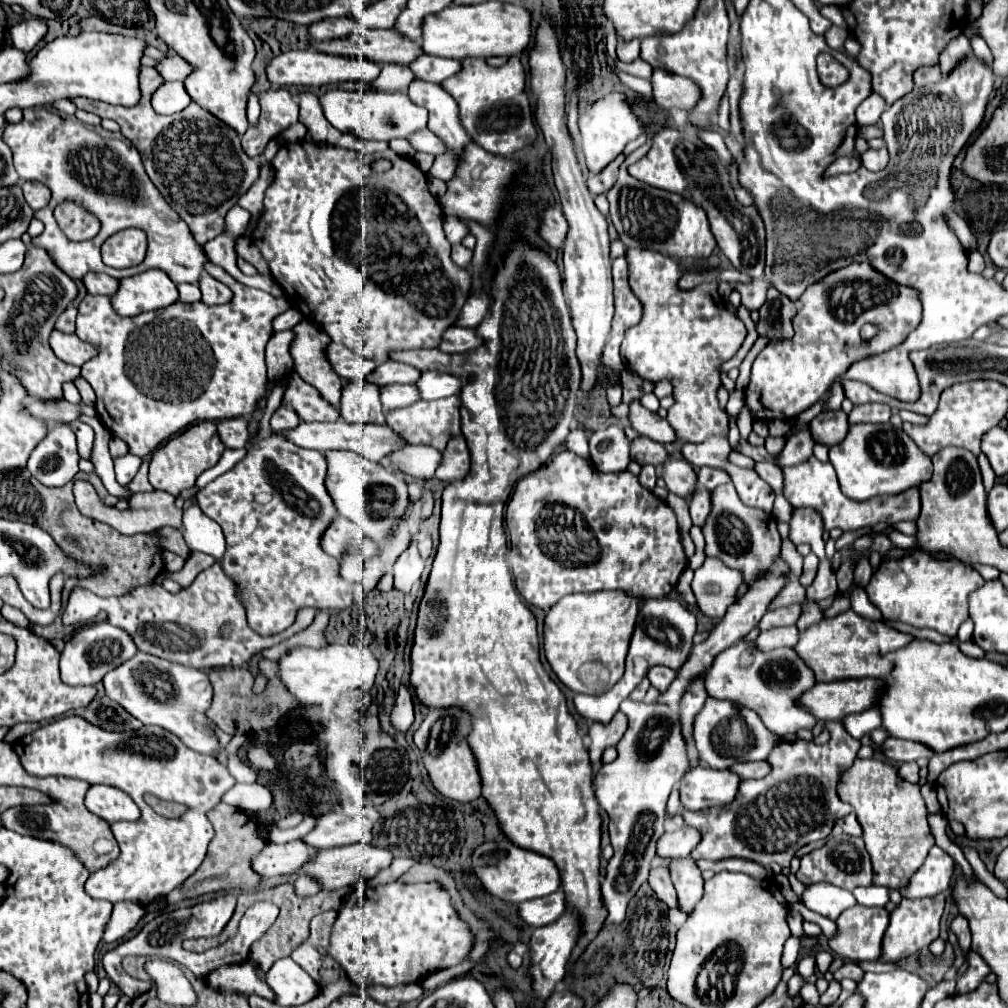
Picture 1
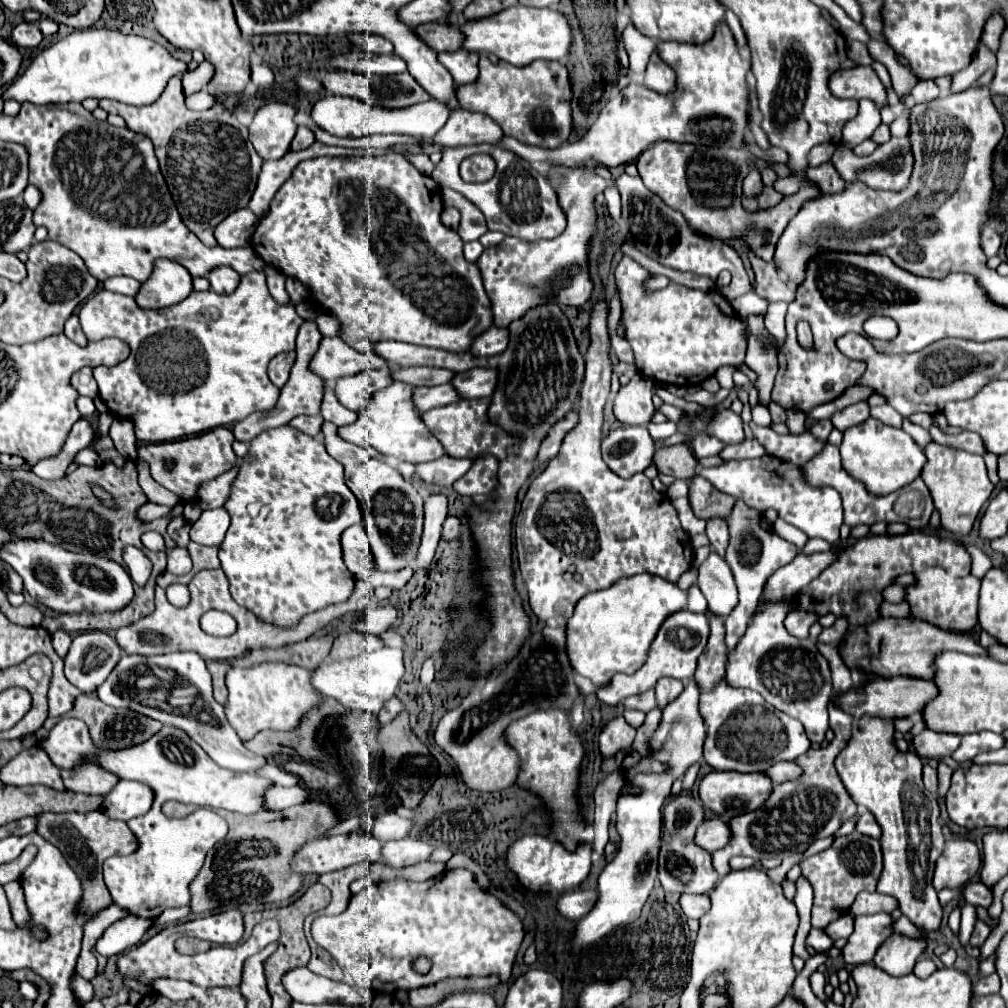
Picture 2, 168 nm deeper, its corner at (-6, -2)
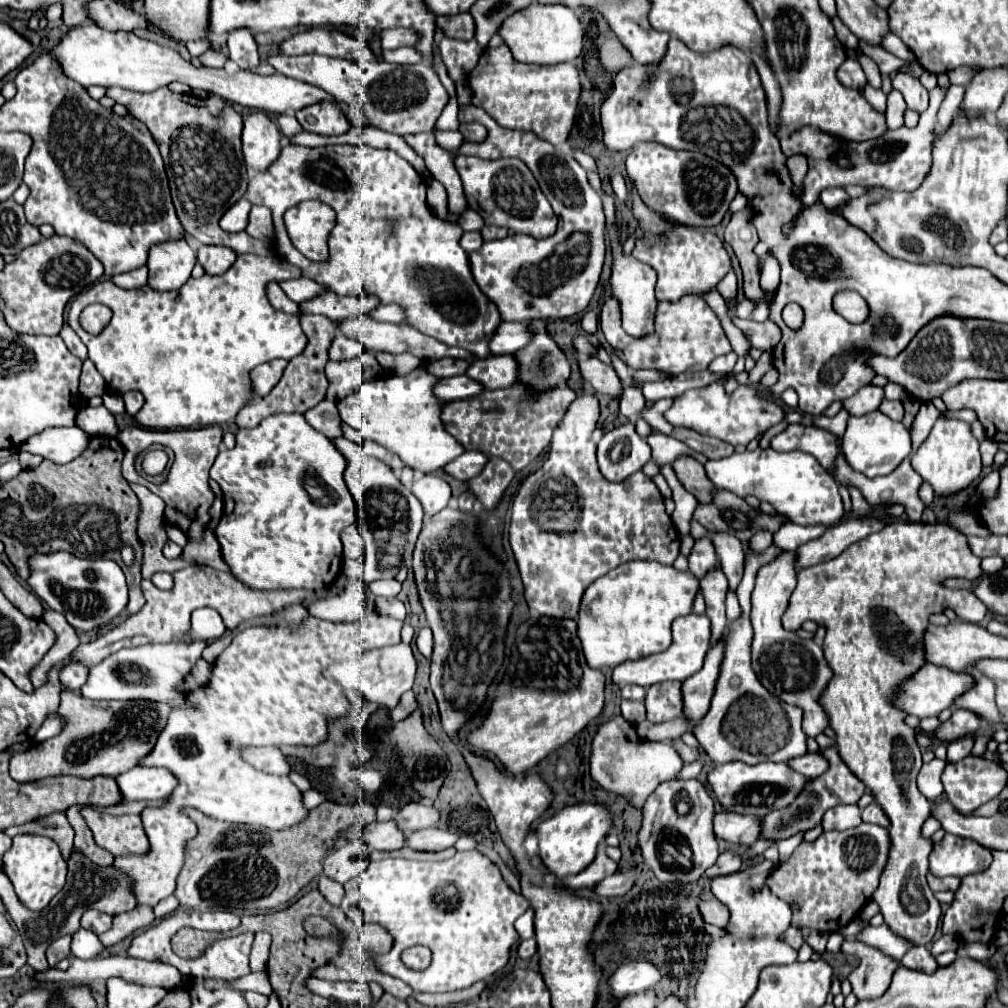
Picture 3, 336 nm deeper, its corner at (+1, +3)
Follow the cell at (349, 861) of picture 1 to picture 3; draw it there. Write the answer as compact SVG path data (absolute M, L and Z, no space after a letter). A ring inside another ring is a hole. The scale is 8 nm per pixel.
M429 827L429 829L421 829L405 835L405 847L413 851L429 851L429 853L443 851L451 847L455 841L457 841L457 835L449 831L441 831L437 827Z

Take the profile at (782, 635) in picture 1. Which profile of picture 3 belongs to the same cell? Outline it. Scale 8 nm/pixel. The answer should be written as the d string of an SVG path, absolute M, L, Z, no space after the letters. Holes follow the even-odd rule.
M895 519L889 525L885 525L881 531L853 543L839 557L821 565L801 569L797 573L797 587L782 617L782 626L790 632L795 632L796 625L799 623L802 625L807 619L827 627L823 651L829 667L833 669L833 679L829 681L825 693L821 695L821 705L825 707L829 715L829 725L835 731L837 751L841 759L853 771L853 775L857 775L857 779L865 783L867 791L875 797L875 803L885 811L887 819L891 821L889 863L881 873L879 887L873 893L873 901L881 907L885 923L893 931L903 933L907 939L915 941L915 947L907 951L907 955L901 959L901 965L923 973L933 973L937 969L937 961L925 949L925 943L933 939L941 919L941 905L927 885L929 851L933 847L933 841L931 837L923 837L921 833L923 823L931 817L929 811L931 803L925 799L925 795L919 793L915 783L917 773L923 765L919 745L915 743L915 729L903 723L905 713L893 709L889 699L893 695L895 685L907 679L909 675L913 675L923 665L923 651L919 641L921 641L921 633L929 623L931 613L941 613L945 607L951 607L965 621L979 623L985 617L987 607L973 593L953 591L941 585L945 577L981 573L979 563L981 559L977 559L969 551L967 537L955 531L953 527L941 523L911 523L911 521Z

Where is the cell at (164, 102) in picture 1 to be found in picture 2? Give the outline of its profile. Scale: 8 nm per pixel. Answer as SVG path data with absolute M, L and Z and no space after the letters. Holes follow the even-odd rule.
M202 88L200 92L188 96L188 98L186 98L186 104L188 104L188 108L192 108L192 110L206 110L206 108L212 108L212 106L216 104L216 98L214 98L206 88Z

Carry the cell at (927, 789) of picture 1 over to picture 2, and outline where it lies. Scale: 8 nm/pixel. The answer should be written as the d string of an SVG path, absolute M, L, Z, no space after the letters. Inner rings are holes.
M938 762L938 776L940 776L940 794L938 796L944 796L948 792L948 786L950 786L952 768L946 766L944 762Z

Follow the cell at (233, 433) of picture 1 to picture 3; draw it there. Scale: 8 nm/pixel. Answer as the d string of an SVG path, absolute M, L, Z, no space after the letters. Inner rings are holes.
M301 315L301 327L307 335L305 351L301 351L301 355L297 355L289 361L281 381L275 385L275 389L267 397L263 397L257 403L245 405L237 413L235 423L237 423L239 429L257 427L257 423L261 423L261 419L265 419L269 415L277 415L277 413L305 413L307 409L313 409L319 401L323 401L325 391L327 391L327 379L325 379L325 373L323 373L323 367L329 361L327 349L329 349L333 337L335 337L337 327L325 315Z

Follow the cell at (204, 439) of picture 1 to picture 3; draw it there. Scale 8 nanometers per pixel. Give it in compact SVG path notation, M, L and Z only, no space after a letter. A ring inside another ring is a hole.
M219 425L211 427L201 427L201 429L181 429L181 431L151 431L143 427L127 427L123 429L117 439L125 449L125 459L123 459L123 477L129 483L141 483L149 487L155 495L159 495L167 507L165 507L165 521L181 527L189 539L201 539L201 531L205 531L209 523L209 507L215 499L211 487L209 487L209 469L215 463L221 447L221 437L223 429ZM153 443L161 443L175 453L175 463L167 475L167 479L161 485L149 483L143 479L137 469L135 469L135 459L141 451L151 447Z

